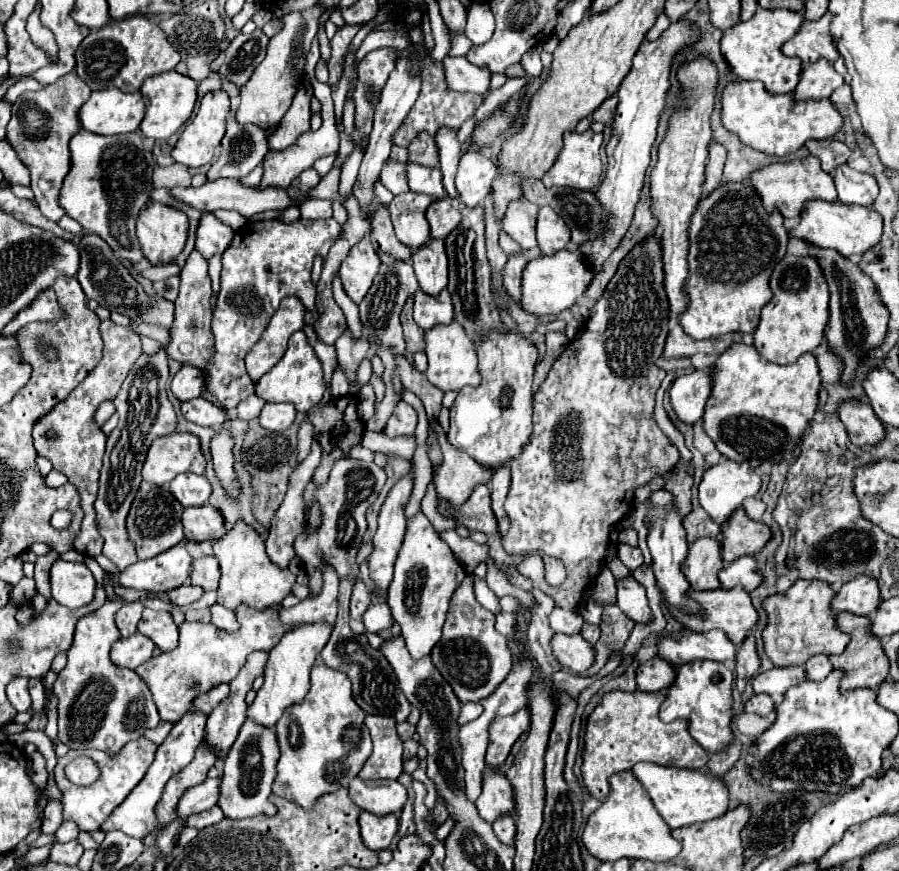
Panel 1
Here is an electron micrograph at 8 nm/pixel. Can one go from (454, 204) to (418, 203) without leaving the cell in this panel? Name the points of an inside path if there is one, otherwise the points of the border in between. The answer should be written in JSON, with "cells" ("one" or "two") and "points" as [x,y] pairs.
{"cells":"two","points":[[431,238],[429,232],[429,223],[427,222],[425,214],[428,210],[428,207],[432,204],[432,201],[435,200]]}

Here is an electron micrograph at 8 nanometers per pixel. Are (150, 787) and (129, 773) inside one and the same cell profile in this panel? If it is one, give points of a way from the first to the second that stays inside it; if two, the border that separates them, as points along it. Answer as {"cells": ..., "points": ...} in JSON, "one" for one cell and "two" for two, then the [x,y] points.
{"cells":"two","points":[[114,811],[125,802],[126,797],[138,786],[138,783],[142,782],[144,775],[147,773],[147,768],[154,762],[157,746]]}

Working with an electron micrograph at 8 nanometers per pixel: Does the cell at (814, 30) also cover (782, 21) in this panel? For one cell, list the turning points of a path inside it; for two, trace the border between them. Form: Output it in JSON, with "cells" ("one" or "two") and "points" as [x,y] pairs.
{"cells":"two","points":[[803,66],[802,61],[797,57],[784,55],[781,48],[786,41],[792,39],[800,30],[800,25],[802,25],[804,19]]}

